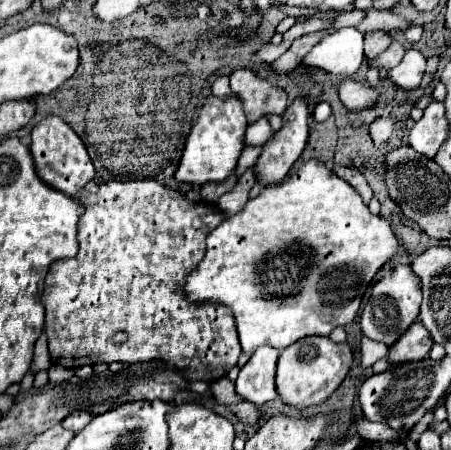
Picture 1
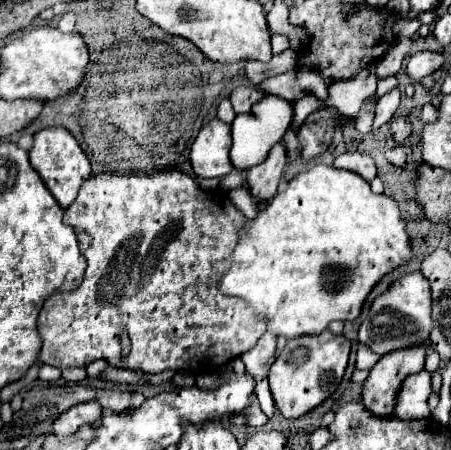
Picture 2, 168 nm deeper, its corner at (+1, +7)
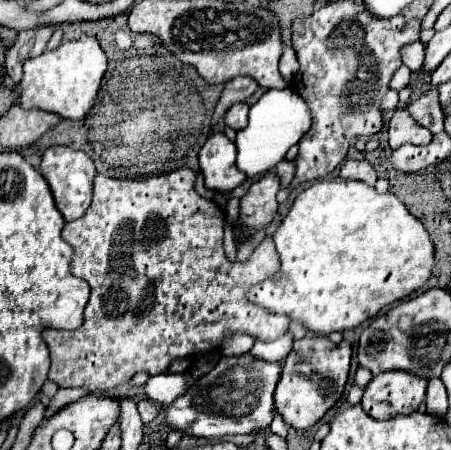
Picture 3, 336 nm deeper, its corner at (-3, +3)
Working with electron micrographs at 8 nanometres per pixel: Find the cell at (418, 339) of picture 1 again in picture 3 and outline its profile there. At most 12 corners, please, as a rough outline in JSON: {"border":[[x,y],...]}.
{"border":[[381,372],[361,406],[387,420],[411,414],[425,400],[427,380],[411,372]]}

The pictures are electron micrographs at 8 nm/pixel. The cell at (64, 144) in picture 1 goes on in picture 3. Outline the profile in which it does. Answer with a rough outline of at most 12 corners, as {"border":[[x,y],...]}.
{"border":[[51,146],[41,156],[65,220],[91,204],[95,164],[79,150]]}

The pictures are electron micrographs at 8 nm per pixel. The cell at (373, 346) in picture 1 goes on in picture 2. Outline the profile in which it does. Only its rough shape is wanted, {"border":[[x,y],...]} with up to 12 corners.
{"border":[[365,344],[357,350],[357,368],[369,370],[381,356],[371,352]]}

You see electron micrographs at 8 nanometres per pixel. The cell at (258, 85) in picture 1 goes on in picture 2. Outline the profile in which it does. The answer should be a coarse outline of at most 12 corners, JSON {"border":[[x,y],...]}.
{"border":[[239,86],[231,94],[235,114],[249,112],[263,92],[255,86]]}

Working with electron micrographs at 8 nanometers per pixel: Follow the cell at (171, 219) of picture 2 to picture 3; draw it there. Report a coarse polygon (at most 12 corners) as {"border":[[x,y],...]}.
{"border":[[195,172],[97,174],[65,224],[91,286],[47,328],[49,380],[111,390],[227,334],[283,336],[249,300],[269,236],[223,248]]}

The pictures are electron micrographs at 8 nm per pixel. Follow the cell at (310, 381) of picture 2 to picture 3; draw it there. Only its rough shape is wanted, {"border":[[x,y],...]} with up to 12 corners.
{"border":[[295,340],[275,388],[293,428],[313,426],[343,394],[351,344]]}

